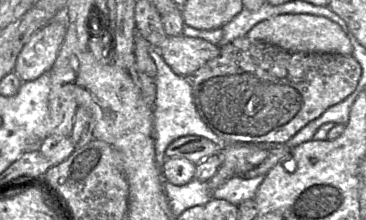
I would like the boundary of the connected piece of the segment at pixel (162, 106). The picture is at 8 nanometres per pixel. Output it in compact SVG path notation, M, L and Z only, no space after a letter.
M150 47L150 56L157 67L155 77L156 101L153 108L154 133L155 133L155 157L157 164L161 168L166 160L167 147L177 138L196 135L213 141L220 150L233 145L218 137L200 118L192 96L192 87L185 76L176 74L165 62L159 50Z

